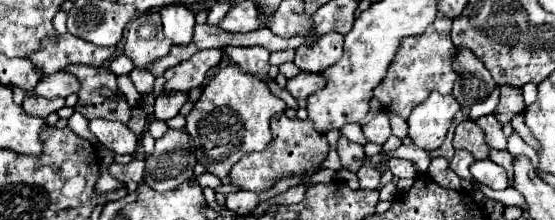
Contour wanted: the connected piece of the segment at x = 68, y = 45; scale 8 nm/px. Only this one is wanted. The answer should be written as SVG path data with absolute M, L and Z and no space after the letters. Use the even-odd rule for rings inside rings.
M62 34L58 40L48 38L44 42L44 50L30 54L30 60L44 72L54 74L66 70L70 64L88 64L88 66L104 66L108 60L116 56L116 46L102 48L94 46L82 38L72 34Z

